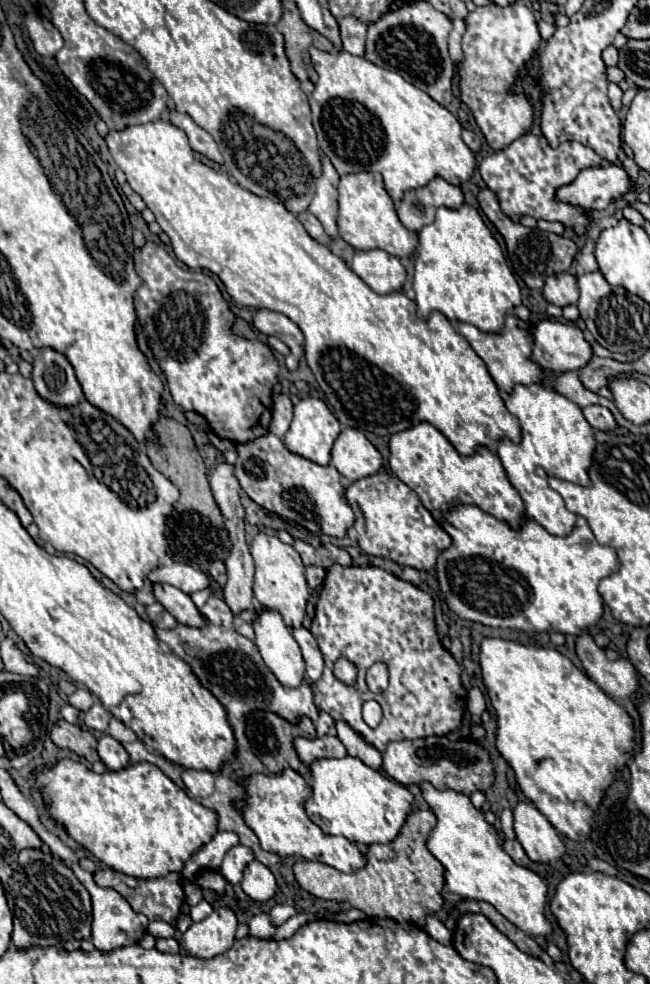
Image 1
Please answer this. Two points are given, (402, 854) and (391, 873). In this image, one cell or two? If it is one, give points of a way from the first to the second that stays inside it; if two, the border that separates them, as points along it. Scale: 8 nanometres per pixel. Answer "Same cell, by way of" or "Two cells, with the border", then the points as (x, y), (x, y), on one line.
Same cell, by way of (398, 864)

